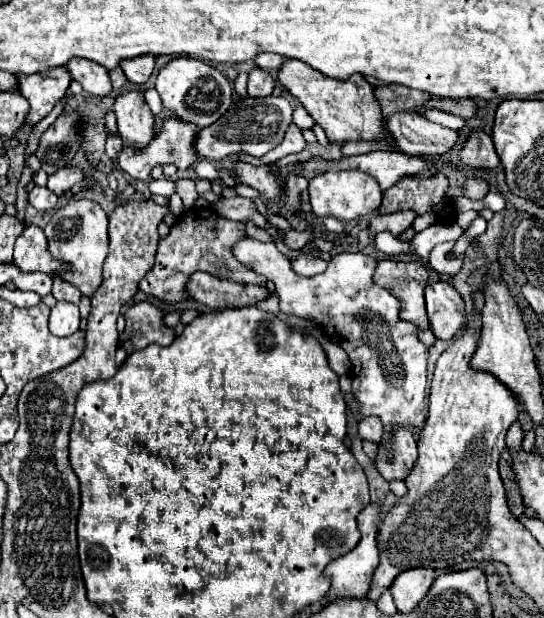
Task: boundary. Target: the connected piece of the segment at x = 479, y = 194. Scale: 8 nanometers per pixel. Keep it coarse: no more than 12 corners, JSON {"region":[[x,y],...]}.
{"region":[[468,178],[464,190],[468,198],[486,196],[488,184],[480,178]]}

